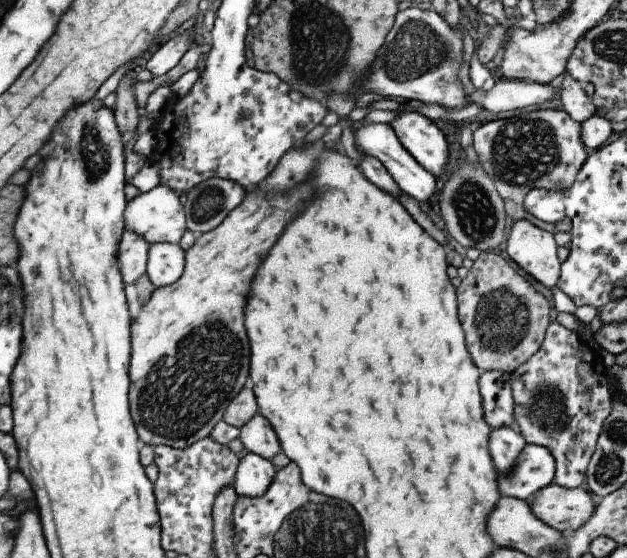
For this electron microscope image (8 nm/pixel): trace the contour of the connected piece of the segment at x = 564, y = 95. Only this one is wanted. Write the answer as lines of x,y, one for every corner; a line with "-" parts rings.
569,74
560,85
559,97
563,111
580,124
596,114
594,101
587,95
584,85
575,81

